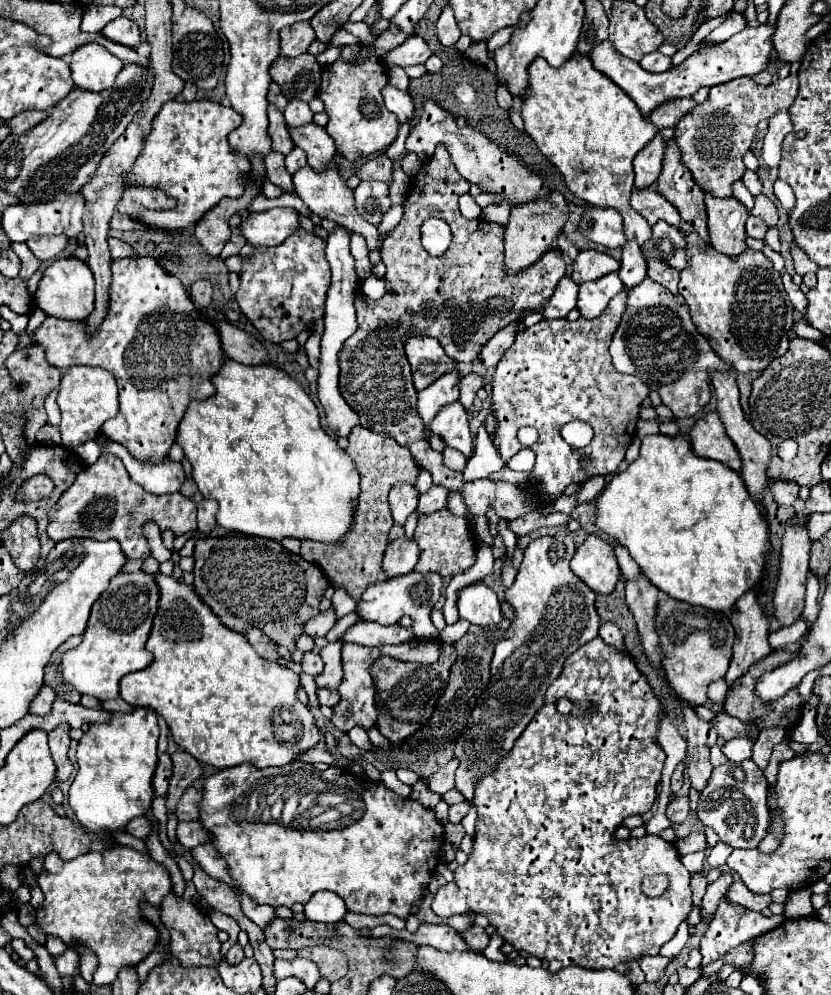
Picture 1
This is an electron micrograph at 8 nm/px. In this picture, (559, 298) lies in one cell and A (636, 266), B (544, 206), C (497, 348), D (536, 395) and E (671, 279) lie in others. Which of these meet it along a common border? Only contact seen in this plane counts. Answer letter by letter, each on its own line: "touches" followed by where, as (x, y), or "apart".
A: apart
B: apart
C: apart
D: touches (553, 318)
E: apart

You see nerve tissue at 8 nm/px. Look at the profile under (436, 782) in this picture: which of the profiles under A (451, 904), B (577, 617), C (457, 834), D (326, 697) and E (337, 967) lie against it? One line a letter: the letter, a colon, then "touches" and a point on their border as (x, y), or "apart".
A: apart
B: touches (456, 769)
C: apart
D: apart
E: apart

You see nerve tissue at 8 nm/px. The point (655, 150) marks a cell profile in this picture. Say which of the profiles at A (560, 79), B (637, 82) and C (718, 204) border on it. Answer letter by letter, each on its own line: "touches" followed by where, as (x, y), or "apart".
A: touches (636, 155)
B: apart
C: apart

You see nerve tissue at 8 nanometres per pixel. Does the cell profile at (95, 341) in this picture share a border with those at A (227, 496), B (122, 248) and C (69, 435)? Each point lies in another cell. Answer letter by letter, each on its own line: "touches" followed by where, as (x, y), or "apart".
A: touches (199, 399)
B: touches (124, 257)
C: touches (115, 381)

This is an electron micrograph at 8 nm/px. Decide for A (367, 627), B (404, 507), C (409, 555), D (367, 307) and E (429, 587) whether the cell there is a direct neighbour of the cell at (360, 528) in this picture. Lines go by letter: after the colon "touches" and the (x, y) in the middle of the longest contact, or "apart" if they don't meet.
A: apart
B: touches (388, 501)
C: touches (382, 562)
D: touches (394, 440)
E: touches (368, 587)

